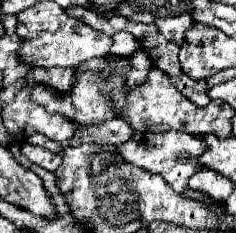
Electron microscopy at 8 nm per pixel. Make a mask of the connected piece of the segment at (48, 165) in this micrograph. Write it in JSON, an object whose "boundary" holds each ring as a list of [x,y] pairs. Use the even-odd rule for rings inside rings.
{"boundary":[[[28,142],[22,144],[22,154],[24,154],[28,160],[32,160],[34,164],[40,164],[42,168],[52,170],[52,172],[62,164],[62,156],[60,156],[60,154],[54,154],[54,152],[50,152],[50,150],[46,150],[46,148],[40,148],[40,146],[32,146],[32,144],[28,144]]]}

